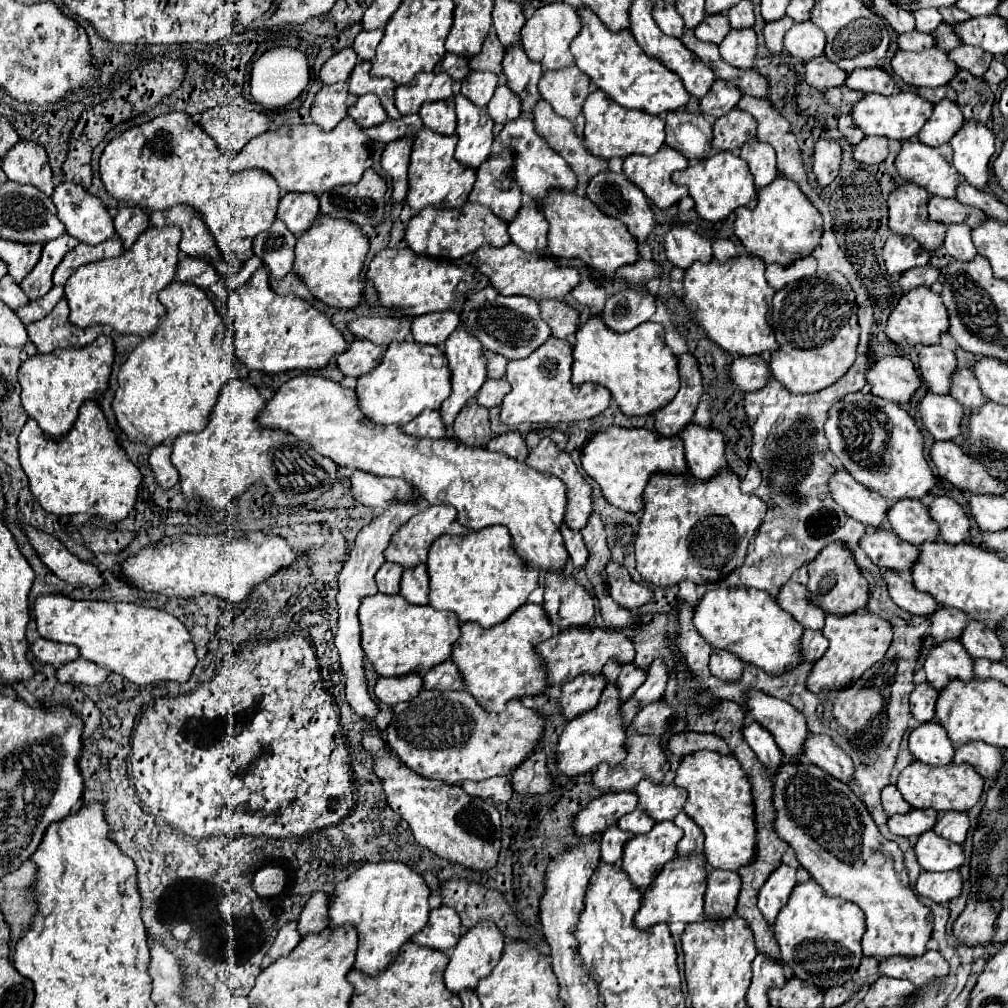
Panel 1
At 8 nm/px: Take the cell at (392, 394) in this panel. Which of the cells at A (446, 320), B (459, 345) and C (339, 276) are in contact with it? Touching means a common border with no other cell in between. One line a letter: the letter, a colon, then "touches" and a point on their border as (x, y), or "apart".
A: touches (425, 343)
B: touches (449, 392)
C: apart

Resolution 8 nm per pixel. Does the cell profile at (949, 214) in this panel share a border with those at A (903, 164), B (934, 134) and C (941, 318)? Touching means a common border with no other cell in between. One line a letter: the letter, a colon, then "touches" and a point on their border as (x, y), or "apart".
A: touches (942, 196)
B: apart
C: apart

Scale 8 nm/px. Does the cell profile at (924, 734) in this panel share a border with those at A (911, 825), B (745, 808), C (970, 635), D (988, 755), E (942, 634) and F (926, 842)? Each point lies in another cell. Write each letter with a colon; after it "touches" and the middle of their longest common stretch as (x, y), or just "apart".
A: apart
B: apart
C: apart
D: touches (953, 753)
E: apart
F: apart

